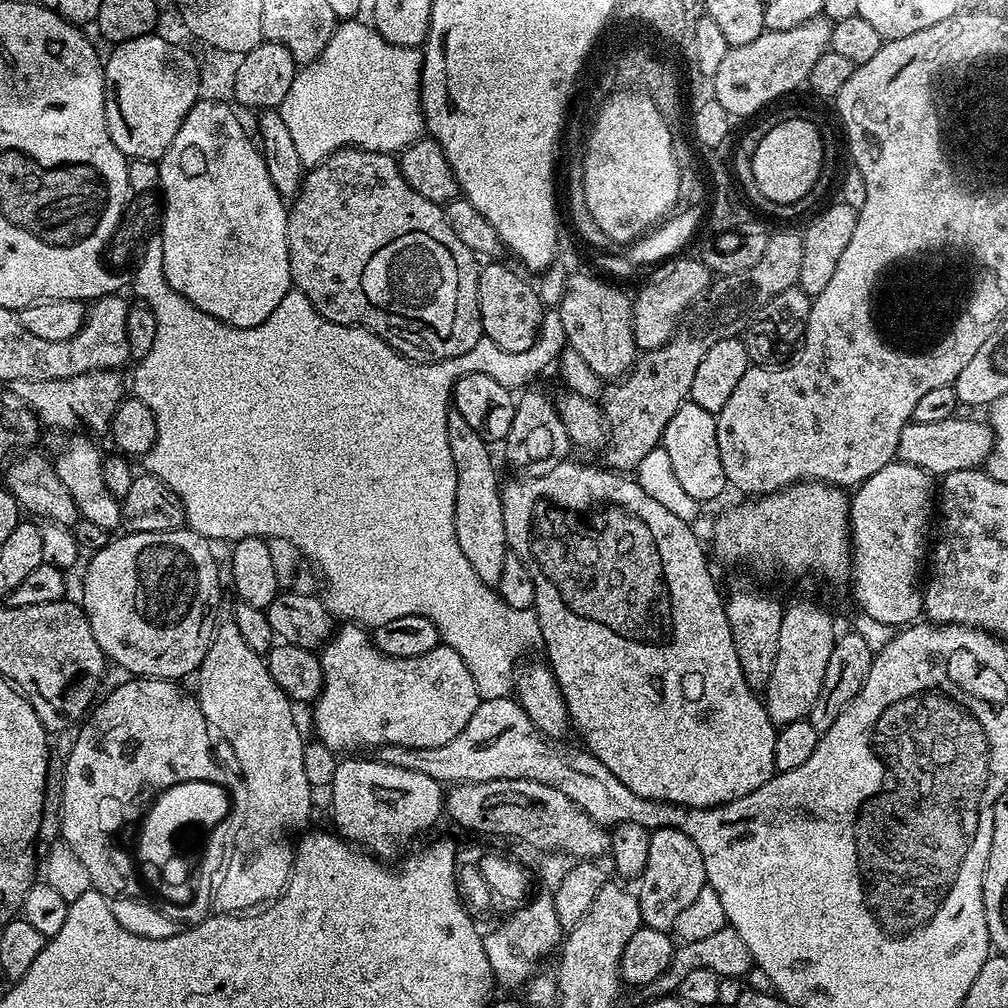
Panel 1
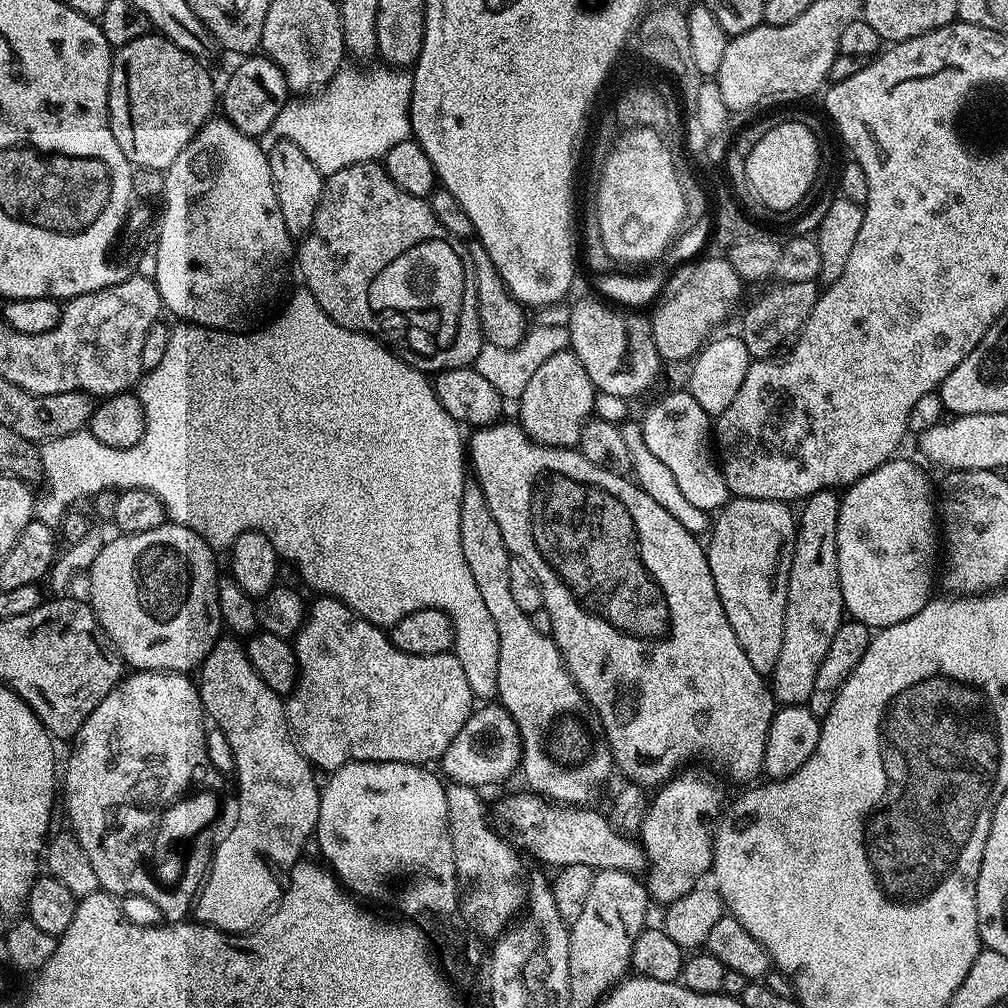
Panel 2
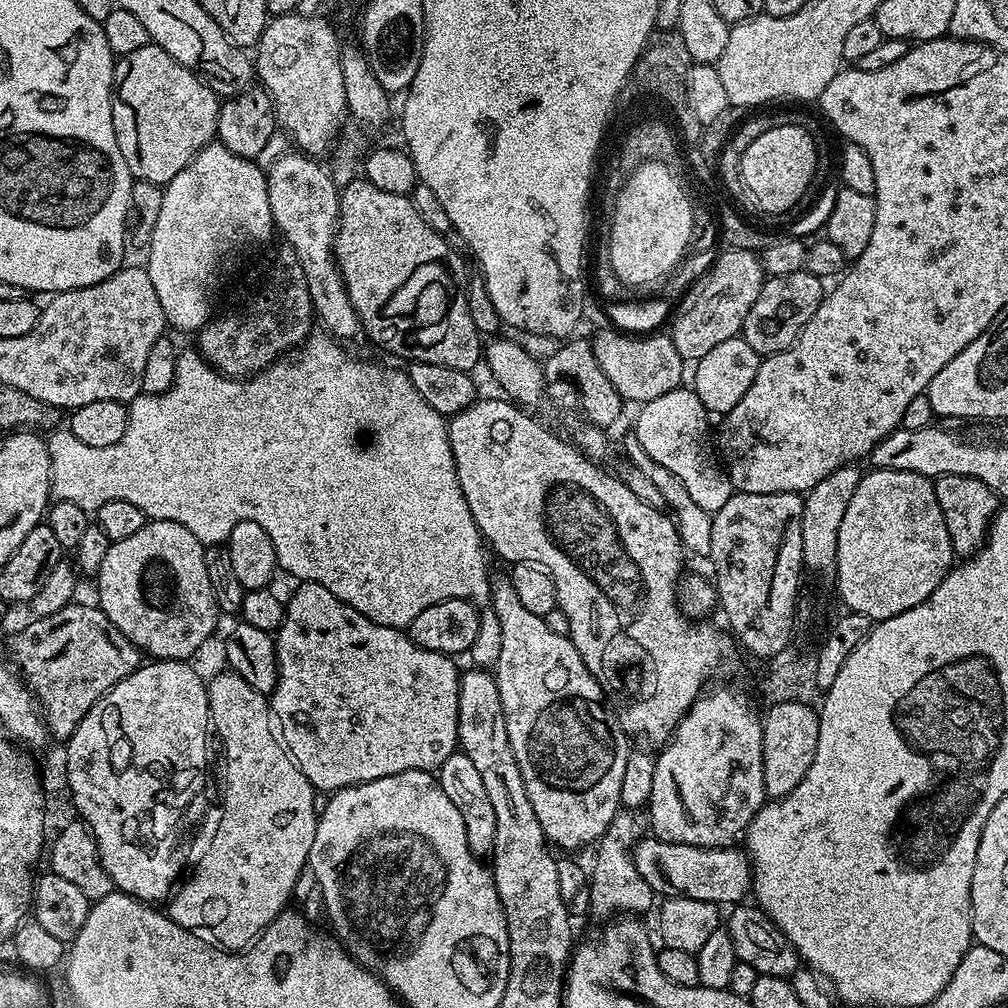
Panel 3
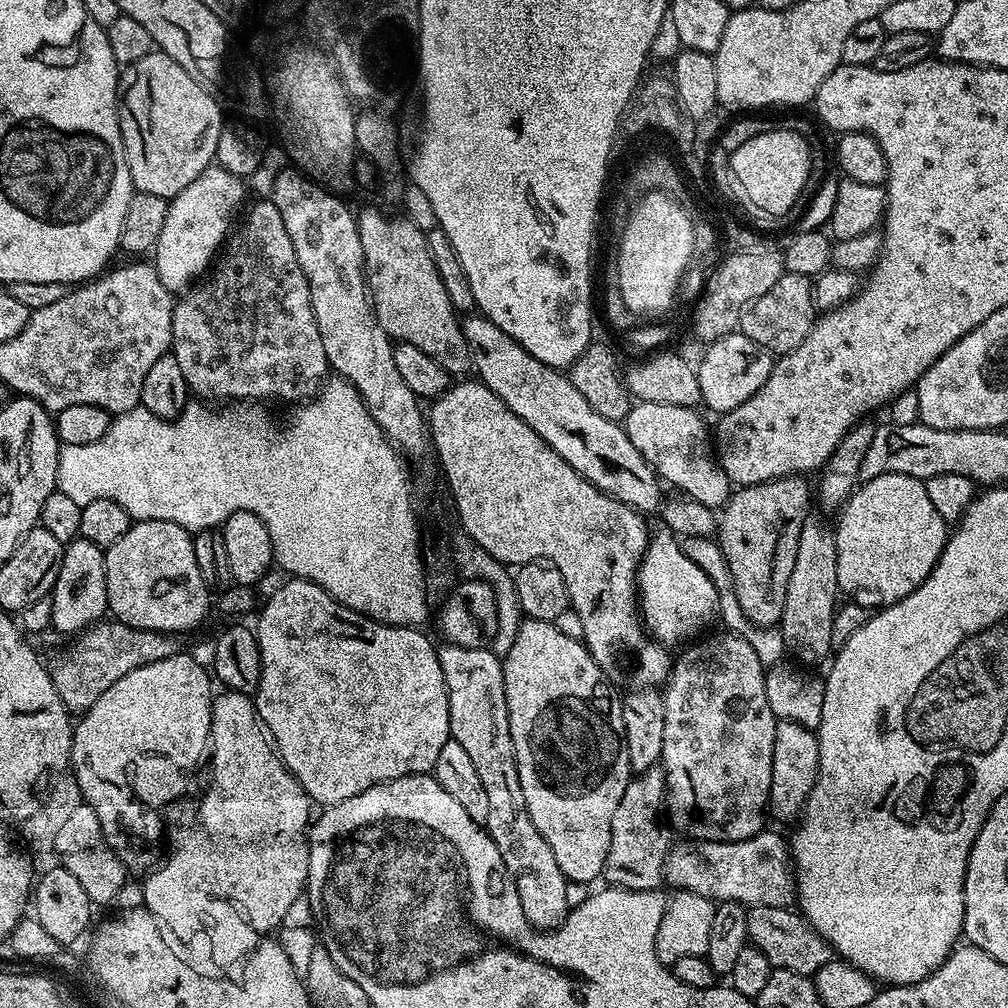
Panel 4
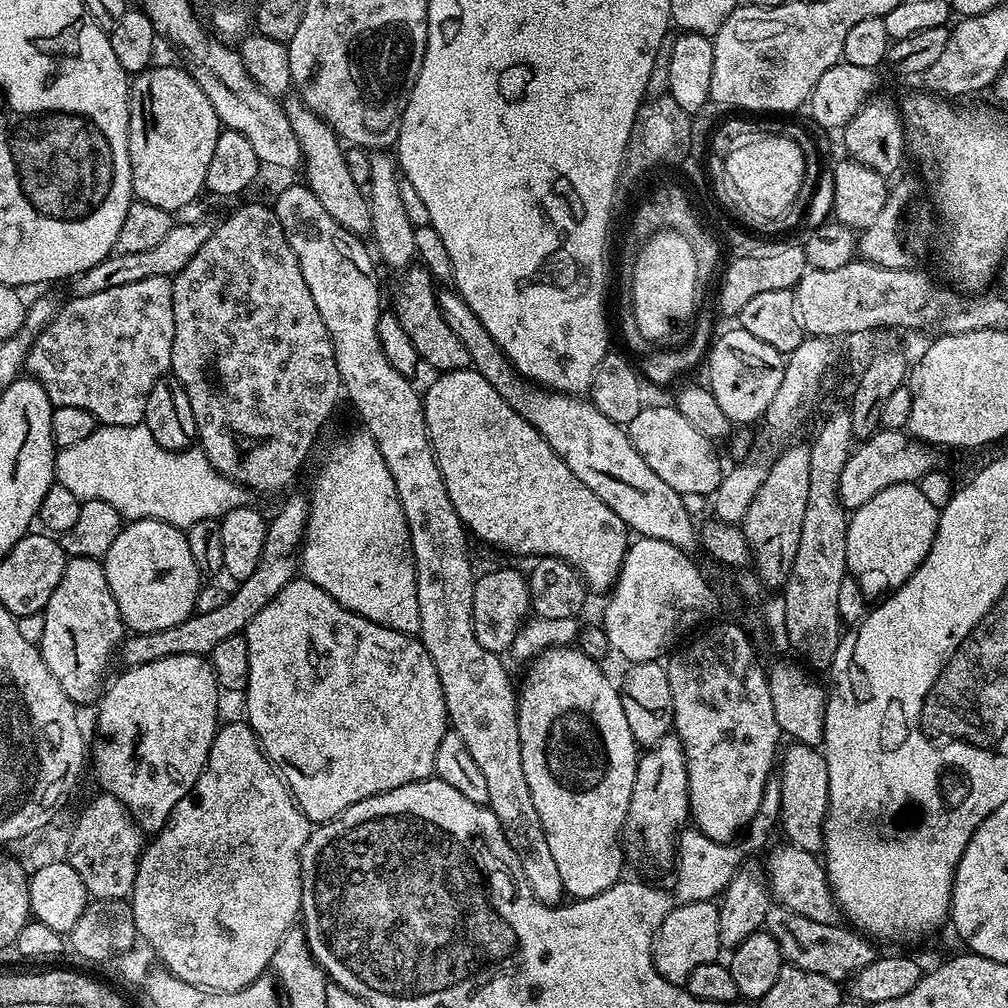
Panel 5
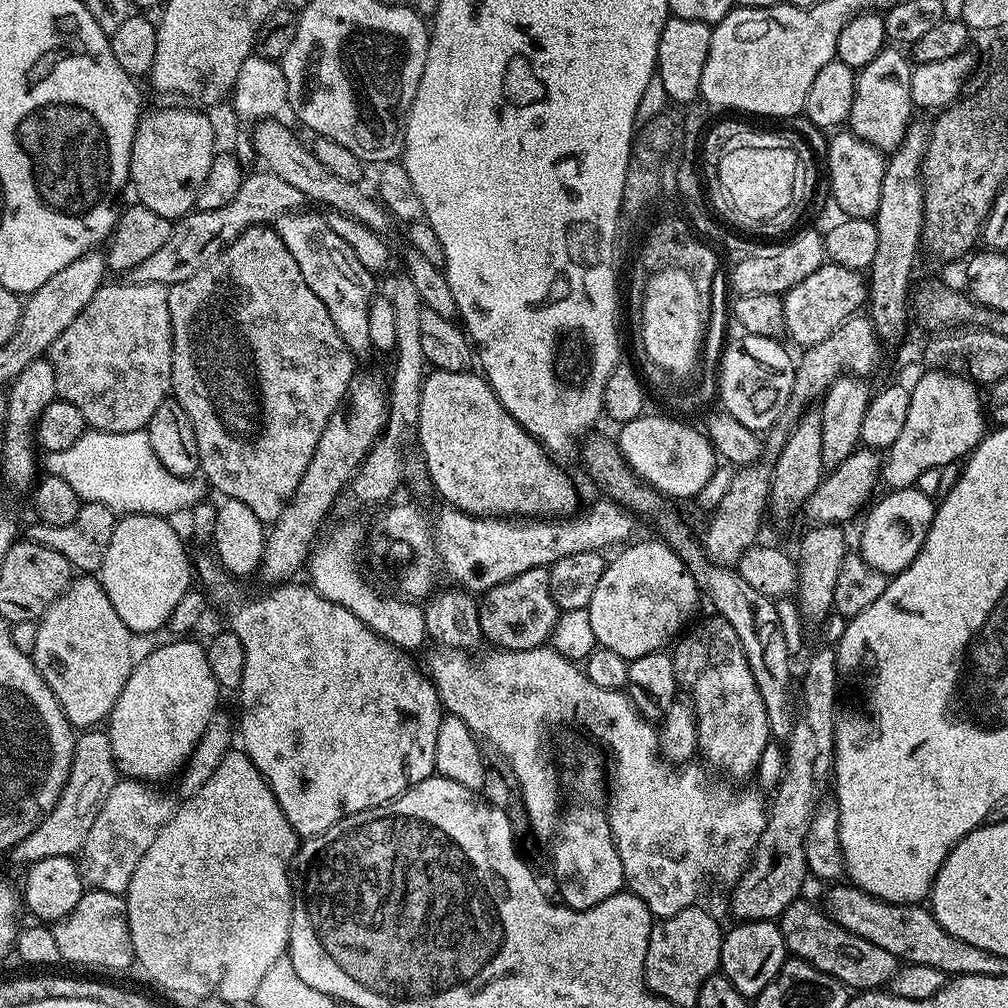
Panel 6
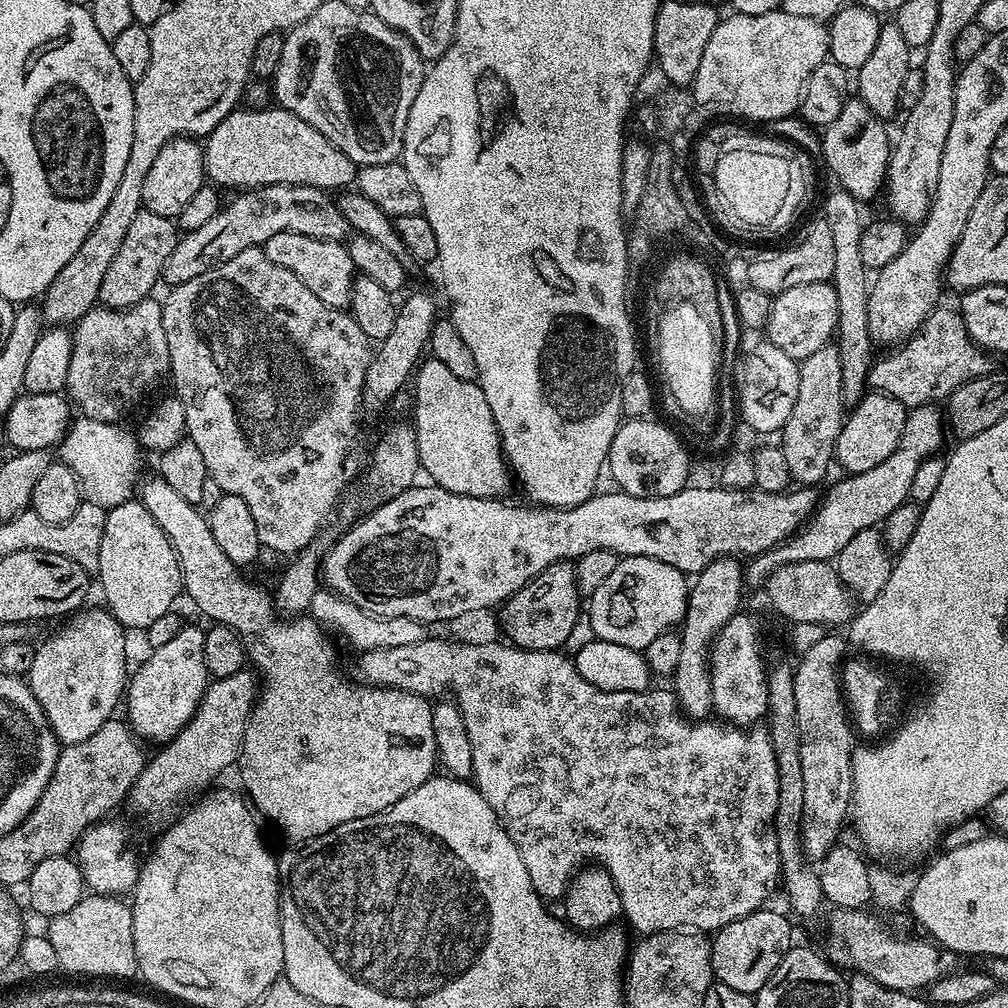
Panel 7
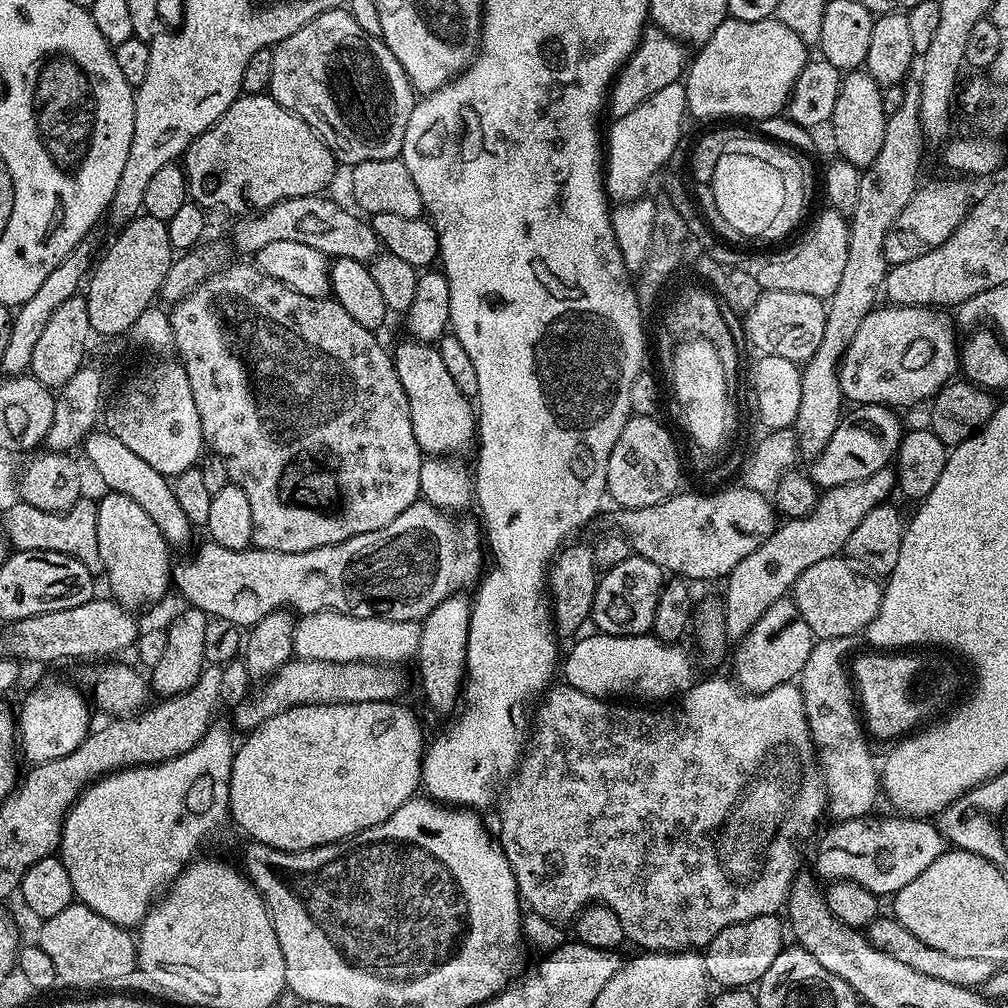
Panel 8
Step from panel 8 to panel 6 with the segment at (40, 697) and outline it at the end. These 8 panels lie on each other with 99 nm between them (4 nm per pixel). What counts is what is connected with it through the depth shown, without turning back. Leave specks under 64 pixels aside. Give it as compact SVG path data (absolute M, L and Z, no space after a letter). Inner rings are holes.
M90 574L75 577L67 590L47 608L38 622L39 630L31 657L43 680L58 698L67 720L74 728L86 730L105 721L111 715L117 696L125 688L132 673L132 633L115 613L110 598L106 598L99 579Z

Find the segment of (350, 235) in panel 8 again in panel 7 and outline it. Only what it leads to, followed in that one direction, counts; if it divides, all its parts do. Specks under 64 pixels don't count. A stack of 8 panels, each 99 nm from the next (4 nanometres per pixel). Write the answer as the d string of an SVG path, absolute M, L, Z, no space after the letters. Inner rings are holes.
M275 184L250 188L233 196L236 197L229 204L227 201L210 222L205 222L198 230L183 233L177 239L174 254L170 254L164 267L162 280L165 285L190 282L190 278L206 274L206 270L234 258L234 254L242 254L242 250L263 246L266 238L274 238L274 234L293 232L310 238L343 241L350 232L339 203L331 200L328 197L331 195L322 188Z

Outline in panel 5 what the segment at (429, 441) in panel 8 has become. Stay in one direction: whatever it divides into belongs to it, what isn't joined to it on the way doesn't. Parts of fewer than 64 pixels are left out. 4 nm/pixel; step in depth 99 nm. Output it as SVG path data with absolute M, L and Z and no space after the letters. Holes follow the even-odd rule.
M467 367L457 372L441 372L435 378L428 393L425 391L422 396L428 437L446 482L446 494L450 494L450 502L454 502L454 510L458 510L465 529L490 547L516 556L556 556L565 560L593 593L607 593L619 578L630 545L630 530L622 518L590 486L582 486L574 478L570 466L554 454L546 438L517 414L480 372Z

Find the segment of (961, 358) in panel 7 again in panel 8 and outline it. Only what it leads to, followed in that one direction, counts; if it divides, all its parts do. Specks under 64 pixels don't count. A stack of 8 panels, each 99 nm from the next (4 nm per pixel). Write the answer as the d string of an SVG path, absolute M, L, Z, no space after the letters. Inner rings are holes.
M877 306L862 318L862 326L854 330L854 338L840 359L845 401L856 406L883 404L893 410L931 401L960 367L957 325L947 311L935 307L885 307Z

